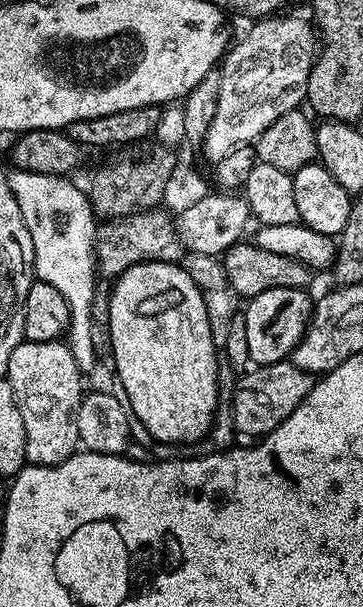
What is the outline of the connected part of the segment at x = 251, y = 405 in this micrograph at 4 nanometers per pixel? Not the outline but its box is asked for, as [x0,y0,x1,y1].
[232,362,314,438]

